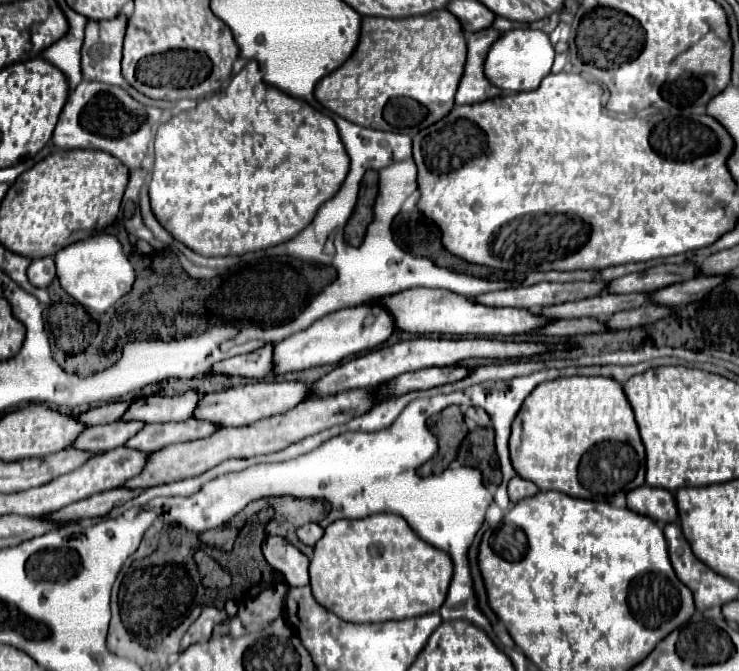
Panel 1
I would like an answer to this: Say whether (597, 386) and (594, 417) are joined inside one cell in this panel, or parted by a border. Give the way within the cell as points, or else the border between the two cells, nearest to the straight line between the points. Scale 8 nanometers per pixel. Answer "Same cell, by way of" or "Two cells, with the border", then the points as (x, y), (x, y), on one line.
Same cell, by way of (592, 413)

